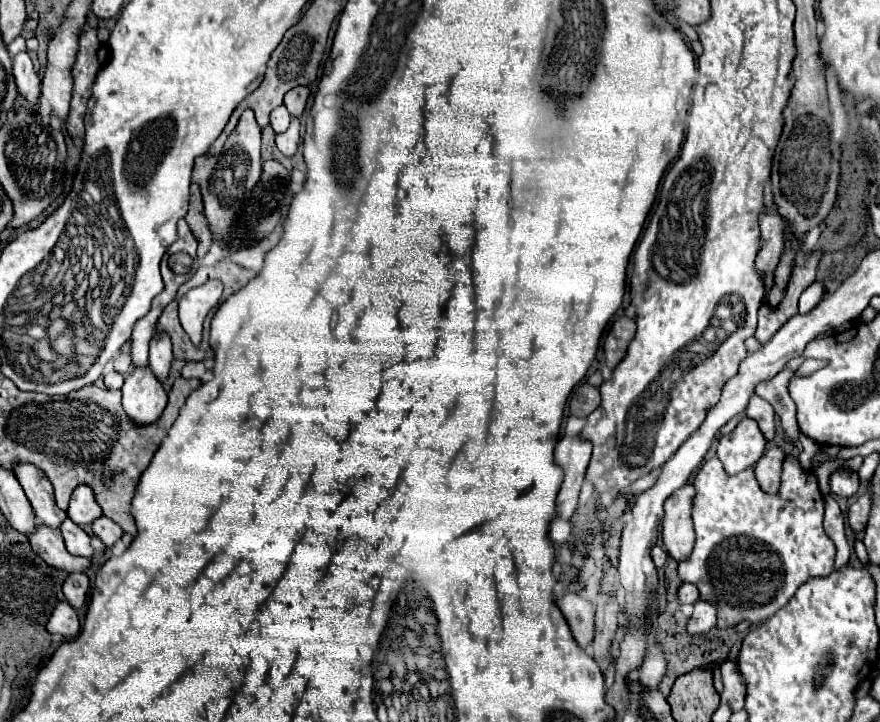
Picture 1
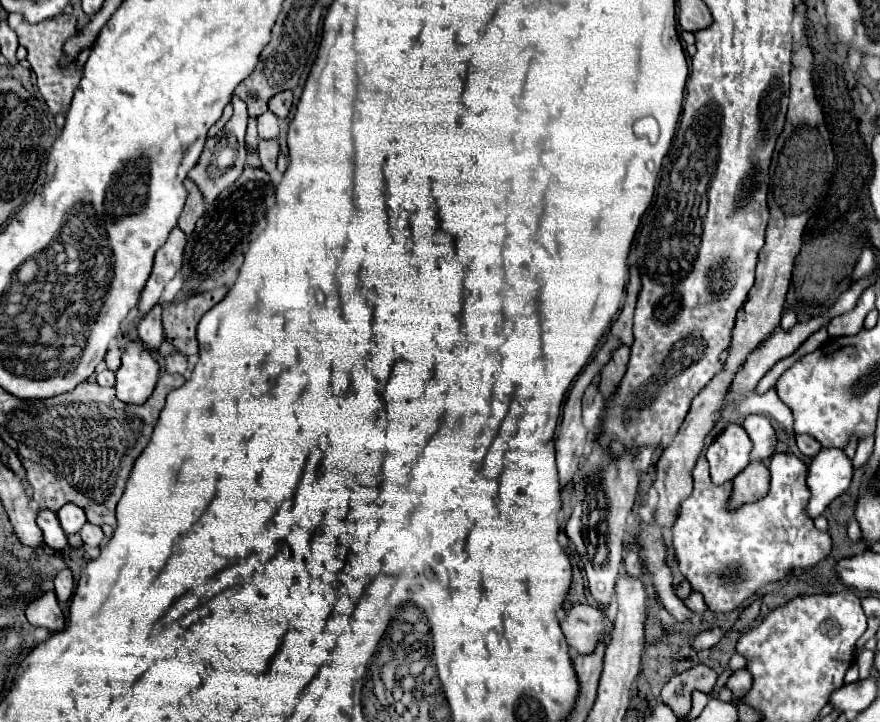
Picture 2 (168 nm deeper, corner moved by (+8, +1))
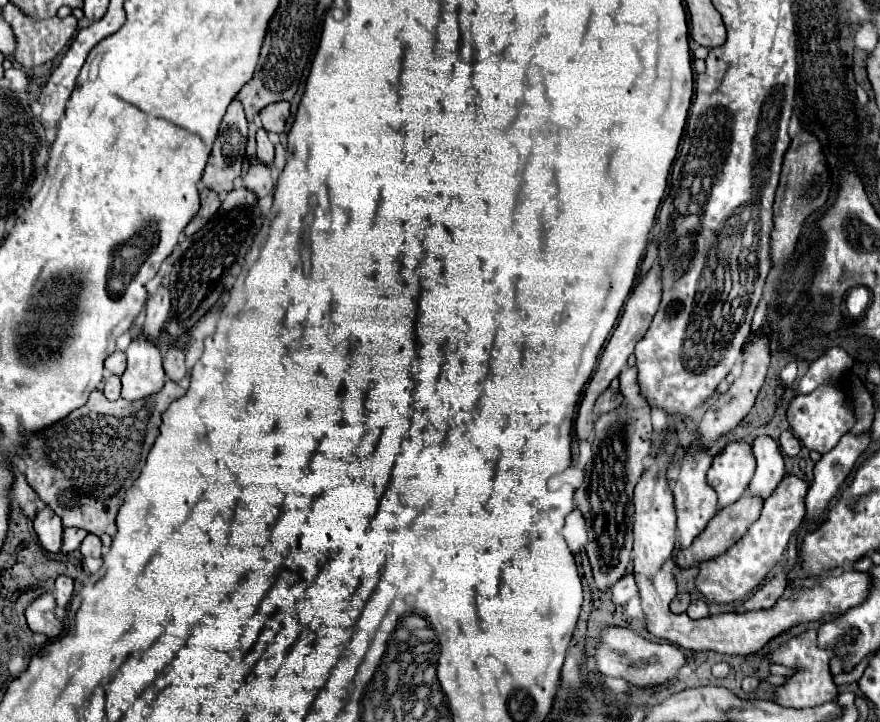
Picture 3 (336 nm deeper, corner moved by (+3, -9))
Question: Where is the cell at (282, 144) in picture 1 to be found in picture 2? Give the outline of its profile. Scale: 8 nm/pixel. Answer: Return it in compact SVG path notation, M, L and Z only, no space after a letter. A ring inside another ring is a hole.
M261 140L259 142L259 156L263 162L263 170L271 172L277 166L279 156L279 140Z

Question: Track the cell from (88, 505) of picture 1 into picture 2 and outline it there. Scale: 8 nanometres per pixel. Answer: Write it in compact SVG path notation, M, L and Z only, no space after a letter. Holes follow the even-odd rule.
M65 504L59 512L59 522L61 522L61 528L65 530L65 534L75 534L81 530L81 526L87 522L85 518L85 512L81 508L77 508L75 504Z

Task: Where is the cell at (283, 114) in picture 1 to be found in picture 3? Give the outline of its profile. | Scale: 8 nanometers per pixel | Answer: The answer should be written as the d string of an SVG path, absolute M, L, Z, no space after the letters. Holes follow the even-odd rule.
M264 128L258 130L256 134L256 142L258 142L258 148L256 148L256 158L260 164L272 164L274 160L274 144L270 142L268 134Z

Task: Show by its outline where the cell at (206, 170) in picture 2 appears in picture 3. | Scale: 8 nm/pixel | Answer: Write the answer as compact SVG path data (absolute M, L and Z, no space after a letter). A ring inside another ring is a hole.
M232 100L220 124L216 142L212 146L212 152L202 176L202 184L206 188L218 194L232 190L234 178L240 176L246 138L248 138L248 122L246 122L244 108L238 100Z

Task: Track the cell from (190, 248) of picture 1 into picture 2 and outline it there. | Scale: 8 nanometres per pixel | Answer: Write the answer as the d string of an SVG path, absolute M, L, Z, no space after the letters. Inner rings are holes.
M173 228L165 246L157 250L153 272L145 284L143 294L141 294L139 318L145 316L145 312L149 312L149 308L153 308L161 300L161 294L163 294L167 282L173 280L173 276L177 274L177 270L181 266L185 244L187 244L185 232L181 228Z

